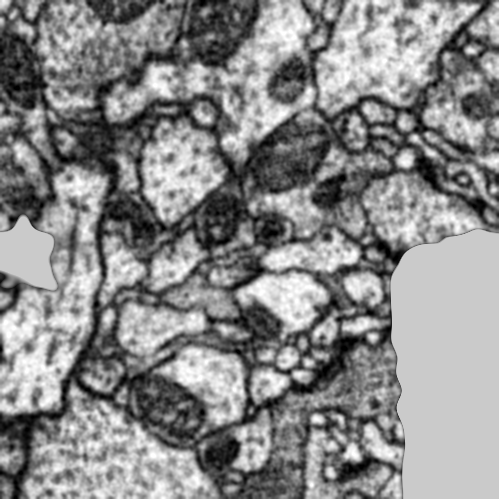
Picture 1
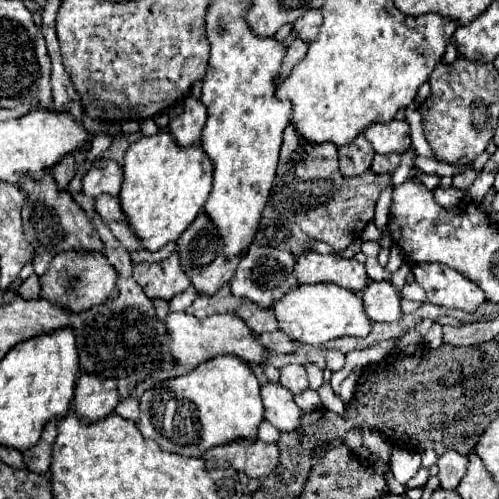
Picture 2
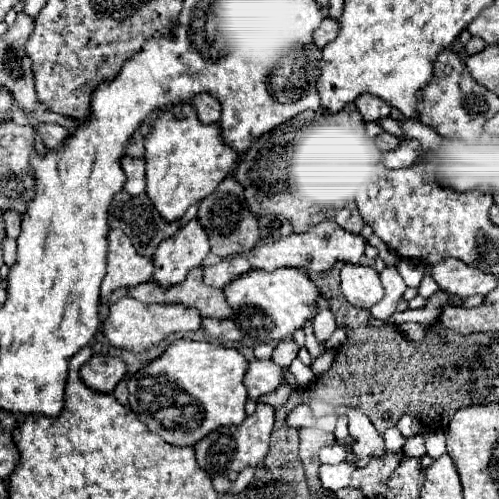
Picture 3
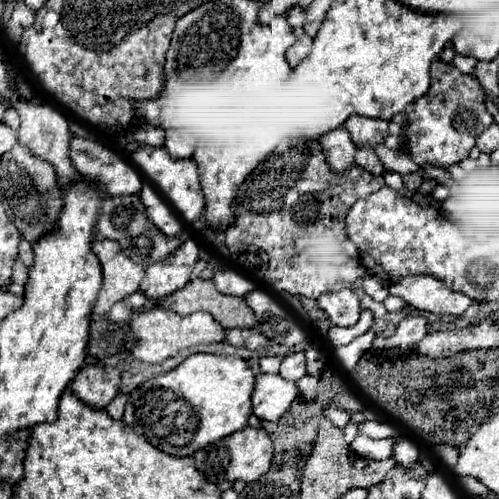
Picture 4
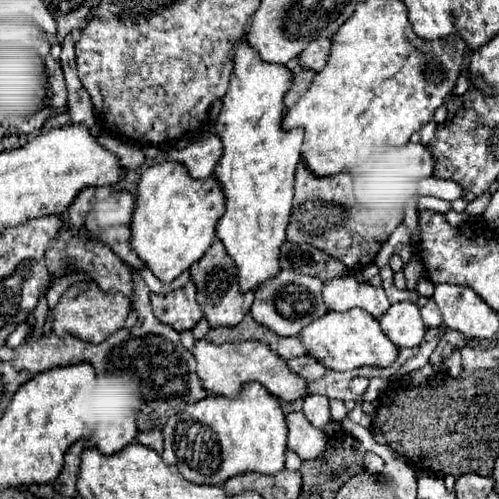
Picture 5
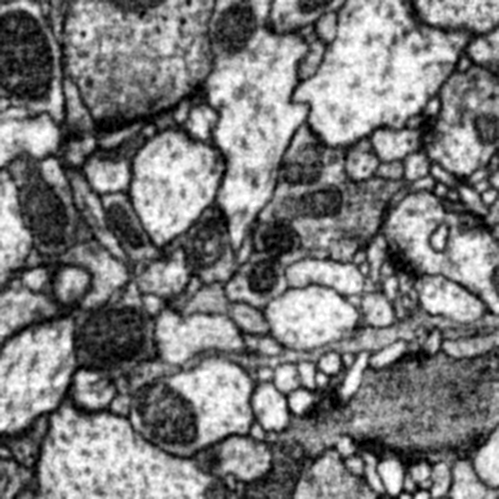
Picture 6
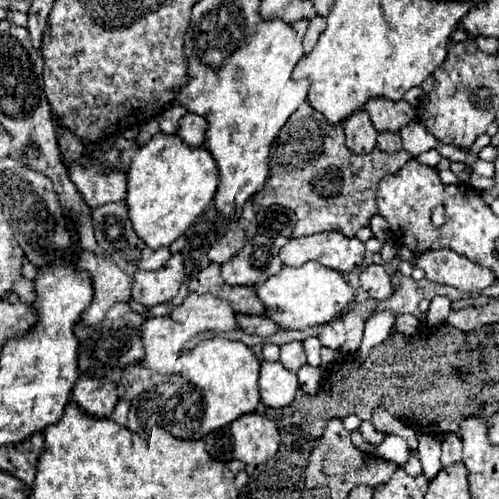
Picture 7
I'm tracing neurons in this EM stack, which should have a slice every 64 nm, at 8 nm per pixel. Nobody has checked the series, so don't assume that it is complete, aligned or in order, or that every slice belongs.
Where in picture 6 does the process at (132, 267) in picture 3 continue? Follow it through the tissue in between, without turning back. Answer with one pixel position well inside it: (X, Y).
(108, 275)

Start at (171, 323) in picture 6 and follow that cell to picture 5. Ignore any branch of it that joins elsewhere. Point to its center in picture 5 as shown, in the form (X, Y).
(223, 369)

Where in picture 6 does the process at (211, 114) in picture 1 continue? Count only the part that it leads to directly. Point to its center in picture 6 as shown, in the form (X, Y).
(203, 118)

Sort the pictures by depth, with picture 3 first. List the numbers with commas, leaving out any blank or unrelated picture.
3, 1, 4, 7, 6, 2, 5

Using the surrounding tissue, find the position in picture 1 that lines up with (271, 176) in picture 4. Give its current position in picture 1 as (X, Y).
(288, 148)

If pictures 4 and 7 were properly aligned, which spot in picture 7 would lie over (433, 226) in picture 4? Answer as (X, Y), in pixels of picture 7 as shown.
(455, 200)

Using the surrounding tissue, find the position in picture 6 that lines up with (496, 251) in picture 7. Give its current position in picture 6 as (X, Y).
(493, 279)

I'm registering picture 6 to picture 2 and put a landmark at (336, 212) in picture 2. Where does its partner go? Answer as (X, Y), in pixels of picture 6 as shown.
(340, 221)

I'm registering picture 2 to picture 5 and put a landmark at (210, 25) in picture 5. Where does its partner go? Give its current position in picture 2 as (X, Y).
(195, 0)

